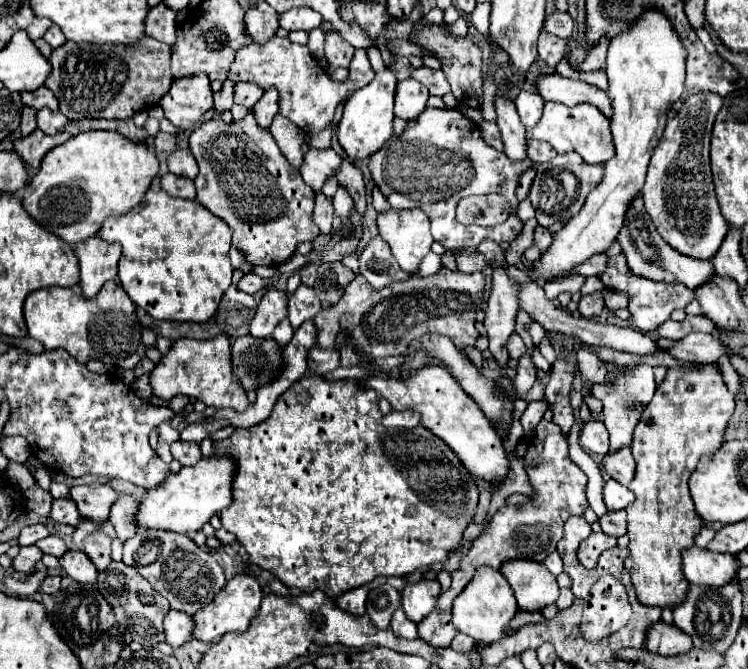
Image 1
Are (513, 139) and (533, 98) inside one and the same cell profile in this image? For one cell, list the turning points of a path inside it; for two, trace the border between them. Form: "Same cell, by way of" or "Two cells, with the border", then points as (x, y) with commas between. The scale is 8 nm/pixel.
Two cells, with the border (514, 102), (516, 109), (518, 110), (518, 115), (520, 116), (520, 119), (522, 120), (522, 123), (524, 124), (524, 127), (527, 130)

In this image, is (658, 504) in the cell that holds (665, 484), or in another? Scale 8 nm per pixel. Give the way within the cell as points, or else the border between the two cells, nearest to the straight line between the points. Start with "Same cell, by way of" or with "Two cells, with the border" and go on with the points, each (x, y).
Same cell, by way of (665, 499)

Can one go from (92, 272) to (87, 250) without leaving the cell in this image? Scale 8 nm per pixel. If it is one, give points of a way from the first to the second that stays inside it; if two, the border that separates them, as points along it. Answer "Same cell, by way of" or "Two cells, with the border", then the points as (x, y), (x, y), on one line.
Same cell, by way of (90, 261)

